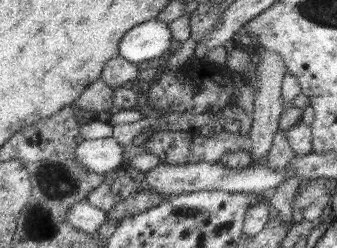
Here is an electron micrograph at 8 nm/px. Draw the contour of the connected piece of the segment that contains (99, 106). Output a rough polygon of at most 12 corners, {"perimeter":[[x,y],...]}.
{"perimeter":[[102,78],[85,87],[70,104],[92,115],[112,106],[112,92]]}

